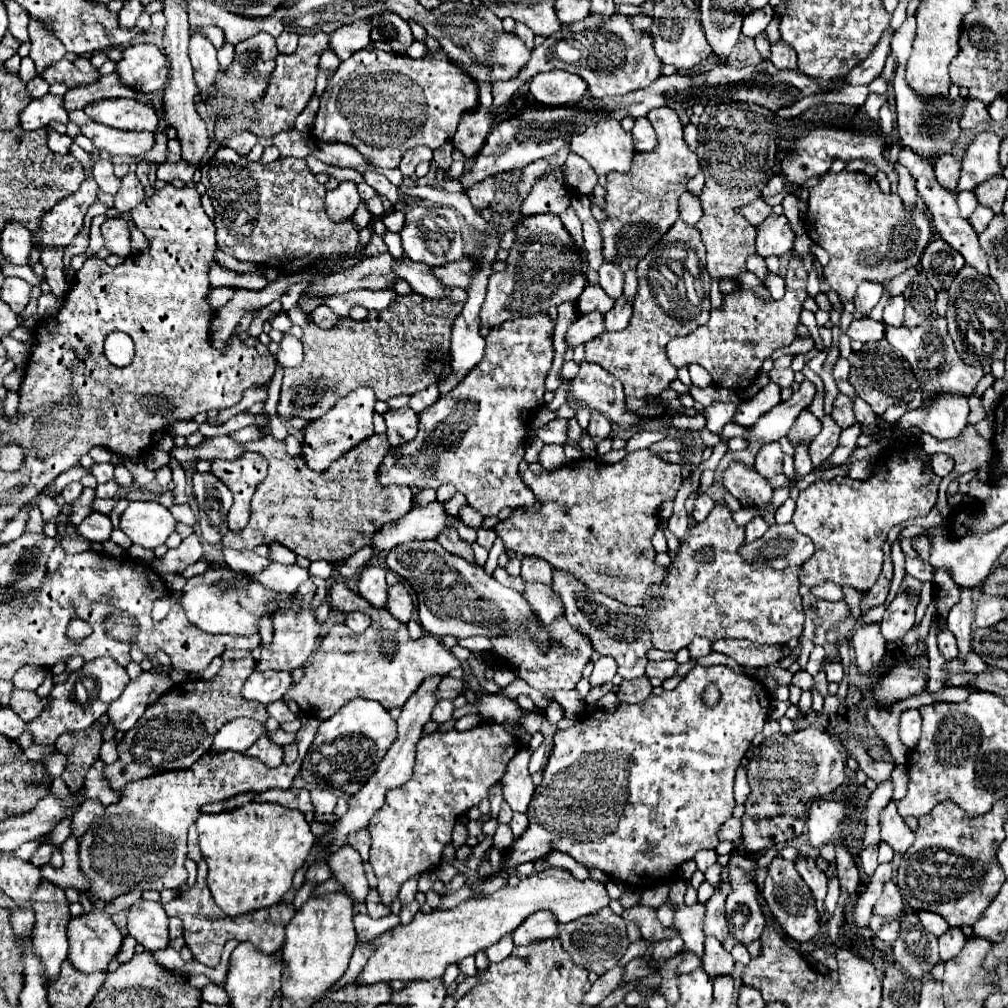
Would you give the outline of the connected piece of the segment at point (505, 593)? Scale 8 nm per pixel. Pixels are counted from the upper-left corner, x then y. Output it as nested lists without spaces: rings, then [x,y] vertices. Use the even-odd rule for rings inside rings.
[[[437,540],[409,542],[395,546],[385,560],[387,568],[403,576],[419,600],[419,622],[435,636],[509,636],[513,632],[527,632],[529,622],[537,622],[535,610],[515,590],[501,586],[493,576],[487,576],[481,566],[473,566],[443,550]]]

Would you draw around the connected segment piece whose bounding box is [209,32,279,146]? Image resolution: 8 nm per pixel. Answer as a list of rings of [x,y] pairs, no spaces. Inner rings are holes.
[[[259,32],[253,38],[247,38],[235,46],[235,60],[227,72],[219,76],[217,94],[209,100],[213,106],[213,112],[217,114],[215,122],[215,142],[221,146],[225,140],[229,140],[237,130],[249,128],[249,118],[253,118],[253,110],[249,110],[249,102],[255,102],[265,92],[269,74],[275,70],[275,58],[279,50],[275,46],[275,38],[267,32]],[[221,118],[227,118],[225,122]]]

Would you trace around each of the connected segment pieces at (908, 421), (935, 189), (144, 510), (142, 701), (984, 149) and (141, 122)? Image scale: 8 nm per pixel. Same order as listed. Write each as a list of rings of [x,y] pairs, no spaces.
[[[945,394],[941,398],[935,398],[927,410],[905,412],[897,420],[897,428],[907,430],[911,426],[917,426],[921,432],[927,432],[937,440],[951,440],[965,430],[967,416],[967,398],[949,398],[949,394]]]
[[[903,146],[903,148],[899,150],[899,164],[905,166],[905,168],[911,172],[911,176],[915,178],[917,192],[919,192],[919,196],[923,198],[927,210],[931,212],[931,216],[933,216],[933,224],[935,224],[939,236],[941,236],[949,246],[953,246],[953,248],[965,258],[965,262],[967,262],[969,266],[973,266],[979,274],[985,274],[985,276],[987,276],[987,274],[989,274],[987,254],[985,254],[985,252],[981,250],[981,246],[979,246],[977,232],[969,226],[967,220],[963,220],[963,218],[959,216],[955,196],[949,194],[945,188],[939,186],[939,182],[937,182],[937,178],[935,178],[935,174],[933,174],[933,166],[931,166],[931,162],[925,162],[925,158],[917,158],[909,148]]]
[[[129,502],[127,510],[121,514],[119,528],[133,544],[155,550],[175,532],[175,518],[157,502]]]
[[[151,668],[149,672],[143,672],[137,680],[131,680],[125,688],[125,694],[113,701],[108,708],[107,715],[116,731],[127,732],[131,730],[137,720],[147,710],[147,700],[151,692],[165,694],[173,682],[169,676],[159,676],[157,668]]]
[[[983,132],[969,144],[963,156],[957,190],[973,190],[979,184],[1001,174],[1003,166],[999,164],[999,136],[995,132]]]
[[[129,98],[99,100],[85,106],[85,114],[105,126],[117,130],[151,130],[157,132],[159,116],[157,110]]]

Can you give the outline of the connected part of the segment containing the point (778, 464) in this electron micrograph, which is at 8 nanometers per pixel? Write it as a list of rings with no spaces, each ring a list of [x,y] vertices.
[[[771,442],[769,446],[763,446],[757,456],[755,456],[755,470],[763,476],[769,478],[773,474],[779,474],[783,470],[783,450],[779,442]]]

